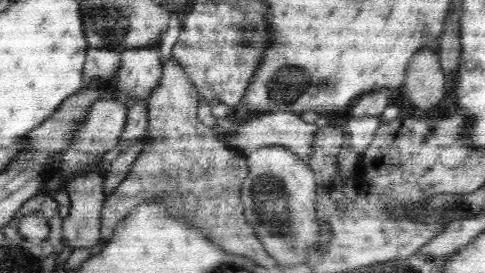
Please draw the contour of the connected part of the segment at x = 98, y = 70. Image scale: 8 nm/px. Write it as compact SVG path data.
M86 48L86 62L83 66L83 82L113 82L120 70L120 53L102 48Z

